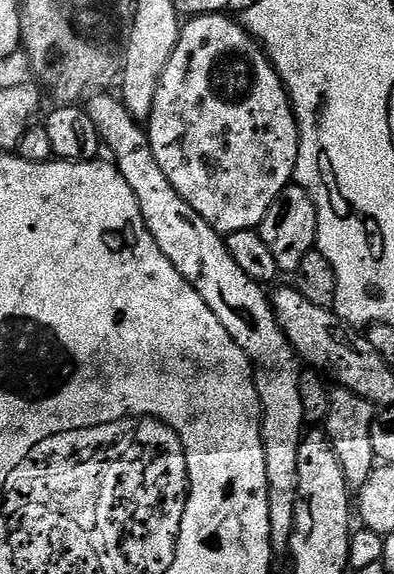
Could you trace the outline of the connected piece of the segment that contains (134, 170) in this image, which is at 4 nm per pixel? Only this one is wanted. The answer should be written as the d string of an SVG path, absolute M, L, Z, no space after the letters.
M109 91L94 92L88 101L91 123L95 123L99 131L102 146L113 152L112 164L117 166L123 179L127 179L127 187L131 187L143 215L143 223L147 231L151 231L155 243L159 243L159 251L171 259L175 271L179 271L179 275L183 275L183 279L187 279L190 287L201 296L203 303L215 311L215 319L227 327L227 335L243 347L257 368L255 376L257 394L261 400L261 438L263 455L267 459L271 543L274 554L288 554L299 495L299 447L301 438L307 432L303 398L299 395L302 362L279 327L270 294L258 281L251 279L251 275L243 272L235 259L231 259L225 237L216 233L186 203L183 195L171 187L171 179L163 175L163 167L159 167L159 159L155 159L155 151L151 151L149 134L142 122L136 121L131 111L127 111L120 96L113 94L112 97Z

